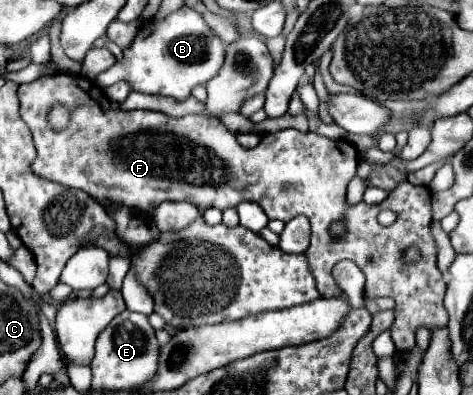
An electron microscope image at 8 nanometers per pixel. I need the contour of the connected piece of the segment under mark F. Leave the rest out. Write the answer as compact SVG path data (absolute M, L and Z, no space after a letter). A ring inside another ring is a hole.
M53 75L41 77L33 83L19 85L19 101L21 101L21 117L29 125L35 135L37 159L33 161L33 173L45 177L49 181L57 181L61 185L81 189L95 197L99 203L109 205L127 205L143 215L151 215L153 209L161 201L189 201L197 209L205 211L209 207L227 209L235 207L241 201L255 201L263 207L269 219L279 219L283 223L291 221L297 215L305 215L311 224L311 241L305 252L311 271L317 279L317 289L321 297L341 297L343 291L335 285L331 269L335 263L349 259L353 261L363 275L367 277L363 297L375 299L391 297L395 305L395 321L391 325L391 337L399 351L409 351L415 347L415 333L419 327L425 329L441 329L447 327L449 315L445 313L443 297L445 297L445 281L441 271L437 269L437 247L431 235L431 193L425 187L415 187L409 181L403 181L397 189L389 193L383 203L367 205L357 203L349 205L345 199L347 183L357 173L357 149L349 145L345 139L335 141L329 137L315 135L311 131L301 133L297 129L283 129L277 133L265 133L255 149L243 149L237 143L237 135L231 133L221 121L205 115L185 115L179 119L167 117L157 111L115 111L111 109L109 99L103 95L95 83L87 77L73 75ZM61 103L69 107L71 119L63 131L53 131L47 113L49 109ZM381 209L391 209L397 213L397 221L391 227L383 227L377 223L377 215ZM341 221L345 225L343 237L331 233L331 225ZM409 247L419 249L419 259L413 263L405 263L403 253Z

